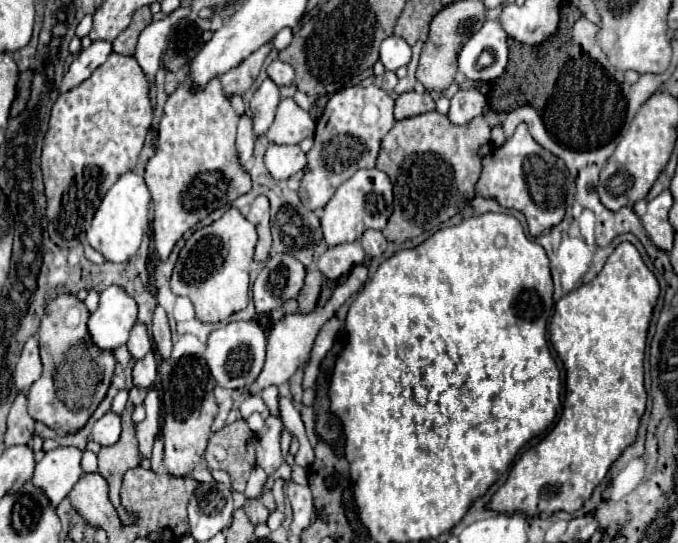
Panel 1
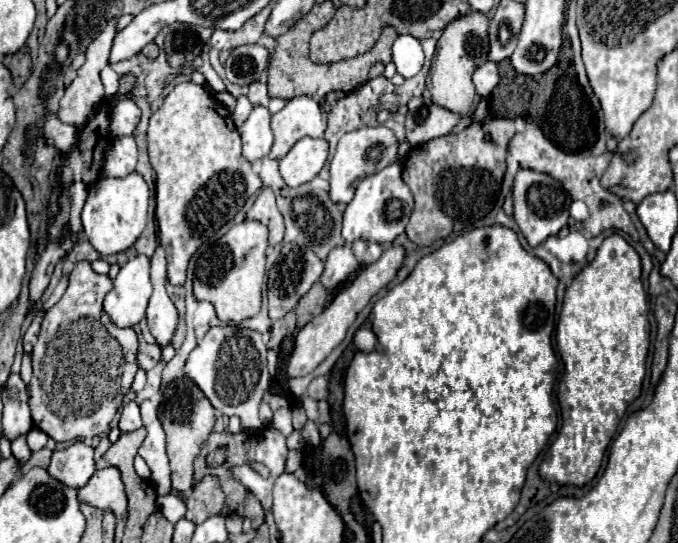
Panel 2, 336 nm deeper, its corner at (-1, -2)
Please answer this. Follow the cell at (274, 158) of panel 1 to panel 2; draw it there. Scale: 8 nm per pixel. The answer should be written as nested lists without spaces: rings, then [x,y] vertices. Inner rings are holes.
[[[300,139],[290,153],[280,159],[280,175],[288,187],[300,187],[314,179],[328,159],[328,141],[326,139]]]

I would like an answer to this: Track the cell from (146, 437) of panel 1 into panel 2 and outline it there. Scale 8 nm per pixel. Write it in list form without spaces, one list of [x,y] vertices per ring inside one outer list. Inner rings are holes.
[[[128,401],[122,407],[122,415],[120,415],[120,431],[122,433],[130,433],[142,427],[142,419],[140,419],[140,407],[136,401]]]

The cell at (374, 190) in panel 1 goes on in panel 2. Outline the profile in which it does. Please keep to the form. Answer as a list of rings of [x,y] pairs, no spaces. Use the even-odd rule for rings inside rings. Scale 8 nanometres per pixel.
[[[396,161],[384,171],[360,181],[352,203],[344,211],[342,237],[348,245],[356,239],[364,239],[364,241],[374,241],[374,243],[380,243],[382,247],[388,247],[398,235],[404,233],[414,201],[412,201],[412,193],[408,185],[400,177],[400,171],[402,171],[402,165],[400,161]]]

